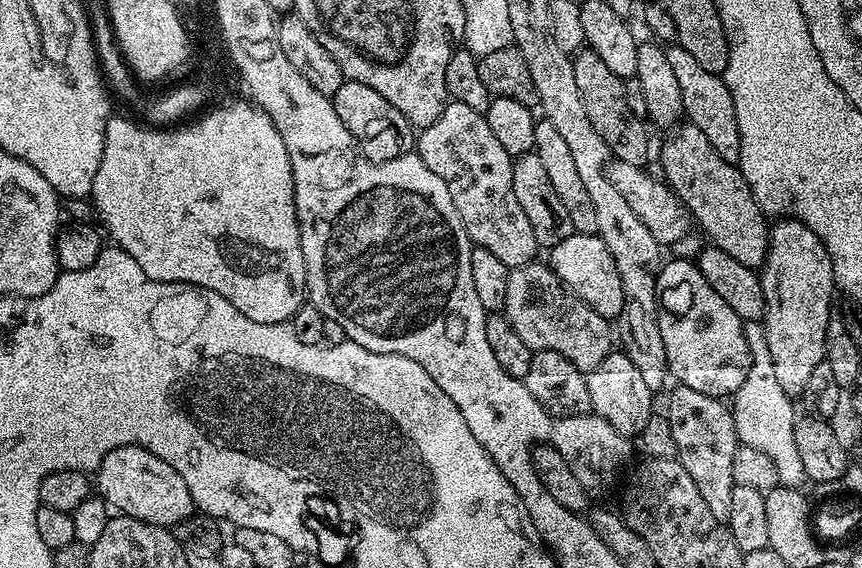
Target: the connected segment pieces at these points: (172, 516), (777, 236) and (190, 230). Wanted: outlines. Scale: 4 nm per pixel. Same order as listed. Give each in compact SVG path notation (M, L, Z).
M136 444L112 447L110 454L102 458L100 467L95 469L94 484L100 487L99 495L109 509L142 522L156 524L159 528L181 524L194 512L192 495L182 474L178 474L170 462L162 462L162 458Z
M780 218L771 225L768 234L768 253L764 267L759 269L762 294L765 295L765 312L762 327L766 334L766 346L770 346L770 362L774 362L774 375L778 377L778 386L793 398L803 397L806 381L814 366L824 363L826 350L826 326L833 316L831 292L834 292L832 263L826 246L802 221L795 218Z
M251 102L245 104L232 104L229 108L216 108L213 112L205 111L199 118L193 119L193 124L185 123L183 126L151 126L143 128L132 120L109 119L104 131L104 153L102 162L98 166L98 174L94 174L94 186L90 203L96 207L102 223L108 227L108 232L113 236L115 247L120 248L146 274L162 282L175 284L197 284L200 288L214 290L214 294L222 294L234 310L246 314L254 322L263 324L286 324L291 321L292 315L306 302L306 270L302 258L300 245L300 227L296 217L296 195L294 194L294 178L290 158L286 154L286 146L282 142L280 132L274 122Z

